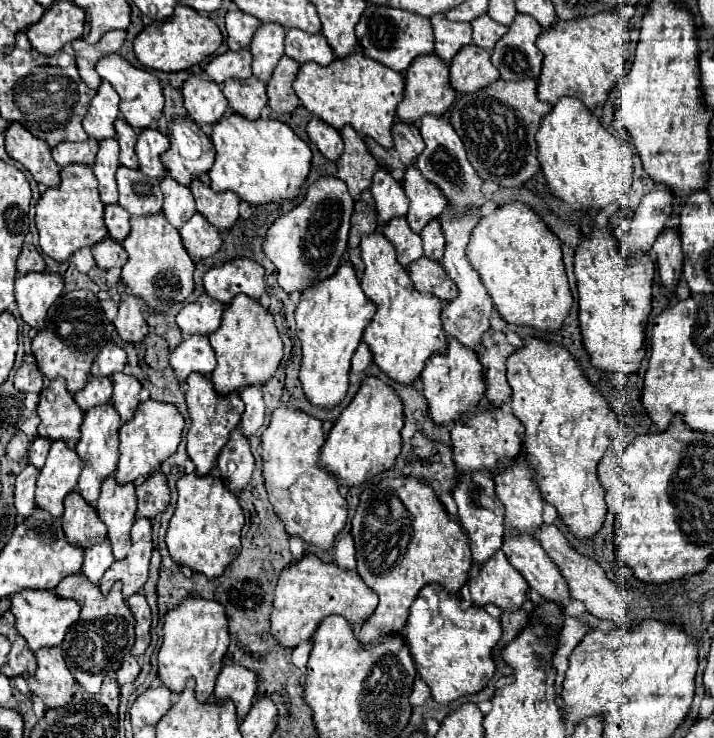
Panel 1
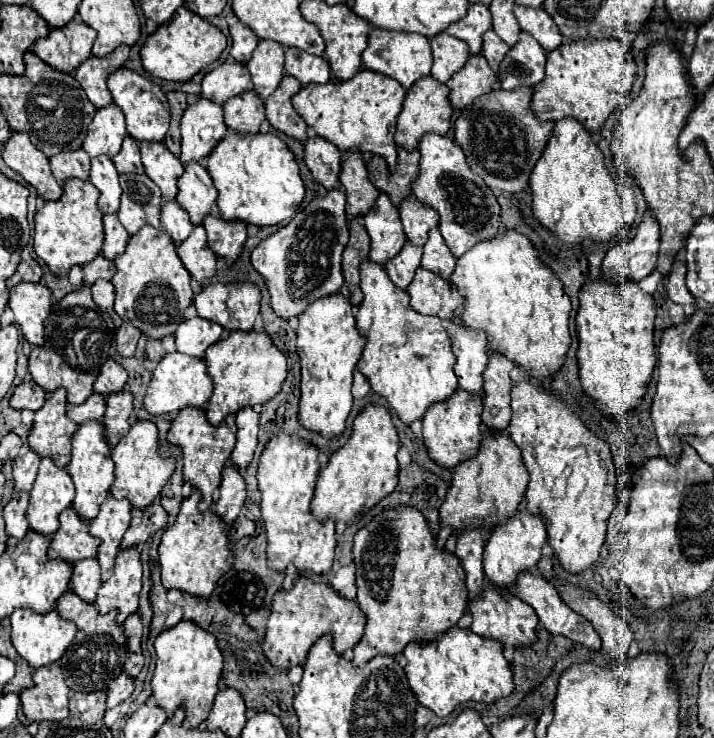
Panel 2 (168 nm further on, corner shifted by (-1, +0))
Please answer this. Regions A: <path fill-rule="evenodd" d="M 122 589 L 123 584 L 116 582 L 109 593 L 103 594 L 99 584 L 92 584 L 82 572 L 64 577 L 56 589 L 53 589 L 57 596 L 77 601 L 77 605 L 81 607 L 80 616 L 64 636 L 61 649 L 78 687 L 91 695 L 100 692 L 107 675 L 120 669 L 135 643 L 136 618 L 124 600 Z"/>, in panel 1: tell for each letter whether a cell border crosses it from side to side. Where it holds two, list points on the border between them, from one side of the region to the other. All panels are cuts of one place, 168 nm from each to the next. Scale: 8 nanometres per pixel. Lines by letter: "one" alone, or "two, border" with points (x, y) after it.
A: one

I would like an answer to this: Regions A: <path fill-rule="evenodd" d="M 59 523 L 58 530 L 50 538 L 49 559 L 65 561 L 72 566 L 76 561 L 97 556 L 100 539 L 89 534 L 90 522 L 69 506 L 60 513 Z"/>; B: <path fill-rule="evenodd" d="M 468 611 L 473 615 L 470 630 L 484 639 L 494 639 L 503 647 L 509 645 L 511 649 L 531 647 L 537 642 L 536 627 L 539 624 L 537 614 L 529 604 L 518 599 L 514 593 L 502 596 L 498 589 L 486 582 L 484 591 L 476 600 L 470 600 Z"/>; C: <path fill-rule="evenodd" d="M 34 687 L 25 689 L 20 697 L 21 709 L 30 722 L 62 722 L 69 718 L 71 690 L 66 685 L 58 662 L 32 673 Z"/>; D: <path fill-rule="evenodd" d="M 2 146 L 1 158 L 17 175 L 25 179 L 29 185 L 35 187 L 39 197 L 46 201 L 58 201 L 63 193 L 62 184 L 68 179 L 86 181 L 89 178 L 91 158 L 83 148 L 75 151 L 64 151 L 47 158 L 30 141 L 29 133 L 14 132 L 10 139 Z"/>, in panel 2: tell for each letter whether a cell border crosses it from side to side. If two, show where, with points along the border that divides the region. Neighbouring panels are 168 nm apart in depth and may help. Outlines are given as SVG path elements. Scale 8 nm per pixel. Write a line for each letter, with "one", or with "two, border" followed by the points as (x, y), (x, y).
A: one
B: one
C: one
D: two, border (49, 158), (50, 172), (61, 184)

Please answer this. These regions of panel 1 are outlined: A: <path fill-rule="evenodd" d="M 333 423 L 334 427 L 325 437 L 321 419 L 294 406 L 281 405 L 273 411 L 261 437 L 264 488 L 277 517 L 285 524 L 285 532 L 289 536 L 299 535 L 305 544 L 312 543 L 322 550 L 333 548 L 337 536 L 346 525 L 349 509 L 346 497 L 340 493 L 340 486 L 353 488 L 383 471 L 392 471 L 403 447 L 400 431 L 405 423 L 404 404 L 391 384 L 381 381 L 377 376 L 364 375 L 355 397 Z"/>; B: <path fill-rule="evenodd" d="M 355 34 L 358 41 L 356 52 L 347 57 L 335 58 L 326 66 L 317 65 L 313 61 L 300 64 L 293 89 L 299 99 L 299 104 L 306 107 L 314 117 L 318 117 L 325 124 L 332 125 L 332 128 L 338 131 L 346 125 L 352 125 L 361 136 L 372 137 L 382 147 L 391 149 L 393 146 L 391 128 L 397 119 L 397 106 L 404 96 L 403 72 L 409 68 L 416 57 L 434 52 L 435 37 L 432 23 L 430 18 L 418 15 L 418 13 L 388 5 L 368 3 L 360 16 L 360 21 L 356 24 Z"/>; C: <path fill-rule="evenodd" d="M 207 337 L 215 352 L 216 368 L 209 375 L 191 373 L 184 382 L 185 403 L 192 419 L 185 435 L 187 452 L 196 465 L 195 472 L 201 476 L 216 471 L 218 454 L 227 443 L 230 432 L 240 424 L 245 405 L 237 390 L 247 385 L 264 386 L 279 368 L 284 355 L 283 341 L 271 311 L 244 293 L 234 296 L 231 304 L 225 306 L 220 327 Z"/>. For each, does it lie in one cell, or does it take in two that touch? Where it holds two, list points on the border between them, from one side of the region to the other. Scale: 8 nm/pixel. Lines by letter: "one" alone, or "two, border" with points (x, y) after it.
A: two, border (325, 437), (321, 446), (318, 465), (329, 471), (341, 484)
B: two, border (358, 49), (372, 59), (402, 73)
C: two, border (209, 375), (213, 386), (220, 393), (236, 391)

